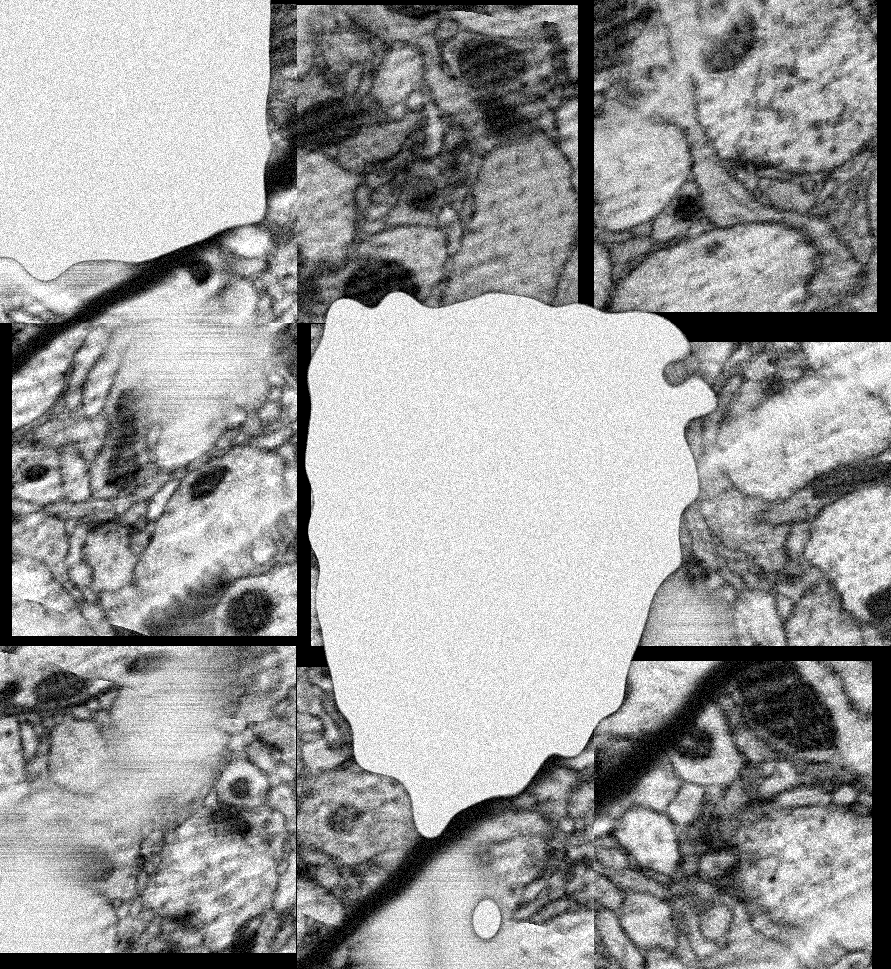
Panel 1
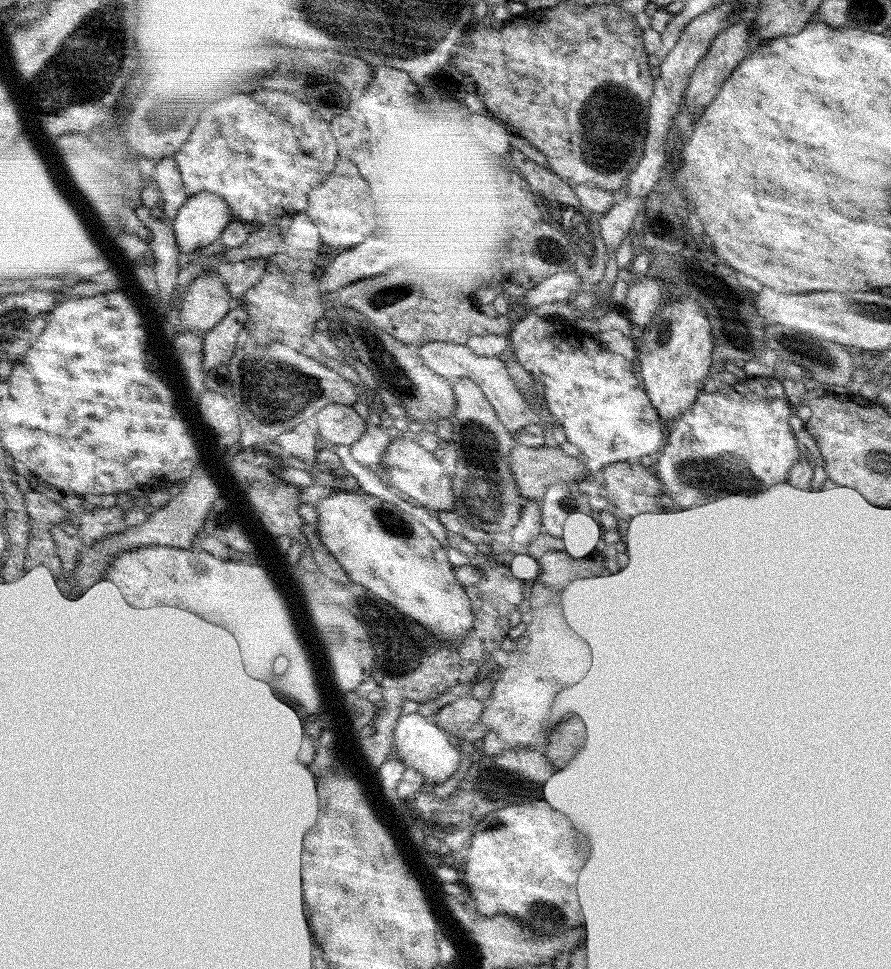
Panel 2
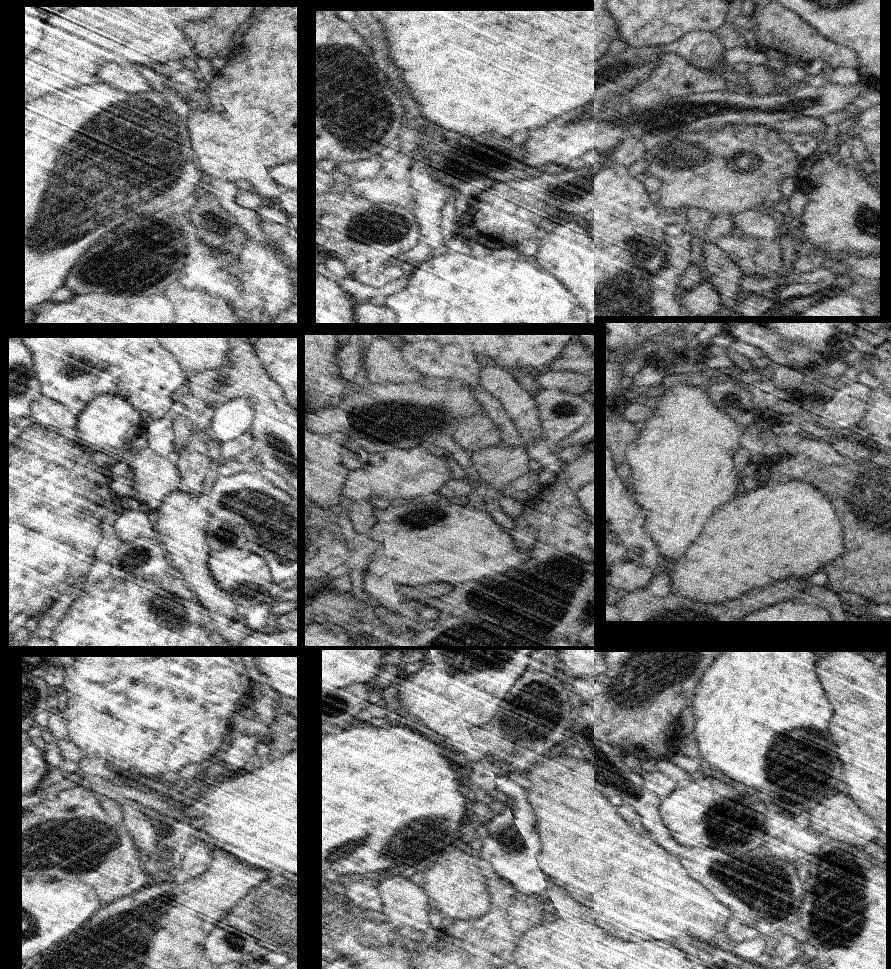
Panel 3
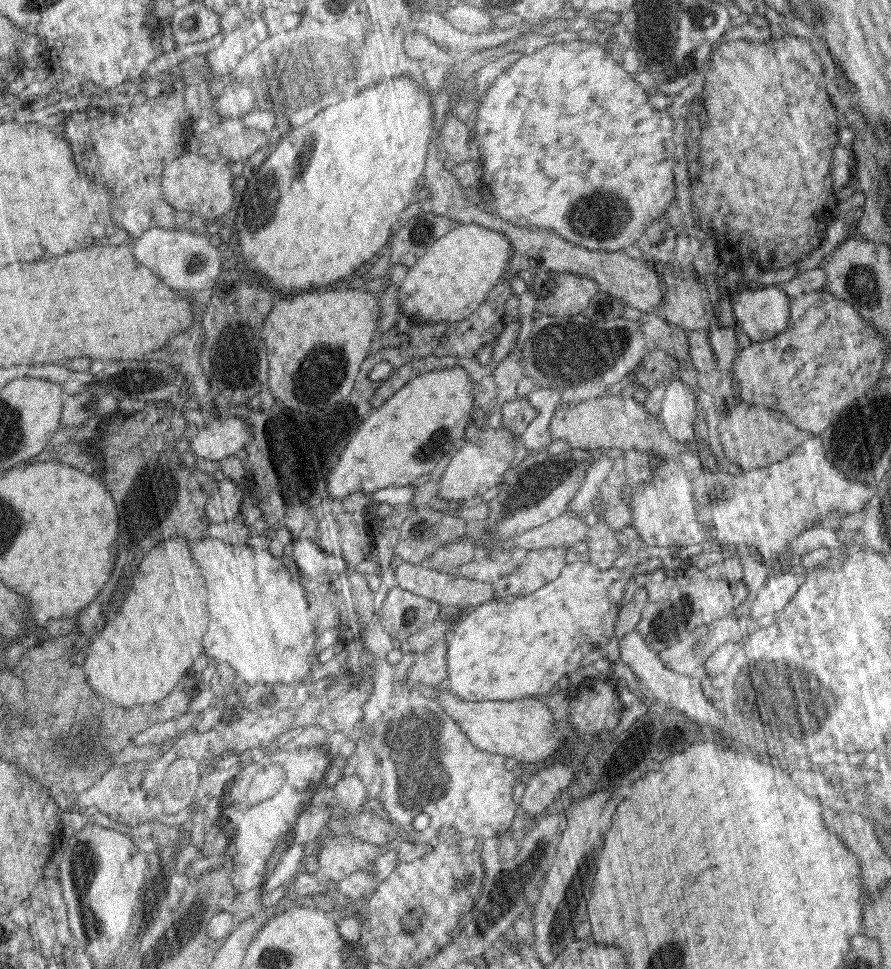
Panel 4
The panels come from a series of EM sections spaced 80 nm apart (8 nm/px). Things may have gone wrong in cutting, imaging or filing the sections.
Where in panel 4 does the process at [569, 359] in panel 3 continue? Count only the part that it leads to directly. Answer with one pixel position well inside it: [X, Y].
[428, 671]

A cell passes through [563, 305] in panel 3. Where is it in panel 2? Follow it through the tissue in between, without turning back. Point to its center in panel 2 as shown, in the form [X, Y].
[595, 398]

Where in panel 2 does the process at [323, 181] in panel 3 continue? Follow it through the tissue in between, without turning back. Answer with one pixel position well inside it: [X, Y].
[490, 135]

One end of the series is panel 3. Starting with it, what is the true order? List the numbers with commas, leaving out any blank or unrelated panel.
3, 4, 1, 2

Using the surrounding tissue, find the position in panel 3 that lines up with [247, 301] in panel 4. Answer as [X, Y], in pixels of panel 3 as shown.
[487, 743]

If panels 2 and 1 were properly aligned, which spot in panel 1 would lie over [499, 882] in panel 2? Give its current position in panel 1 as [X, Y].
[320, 222]

